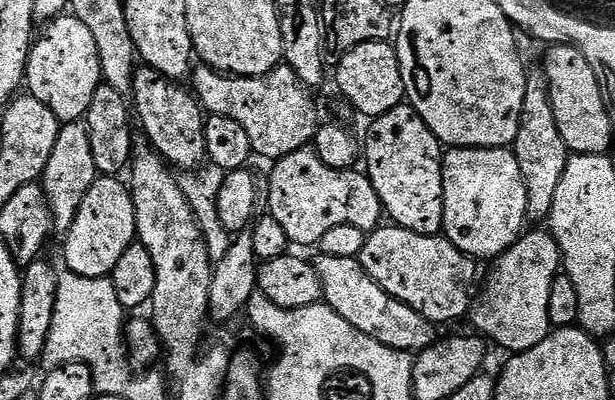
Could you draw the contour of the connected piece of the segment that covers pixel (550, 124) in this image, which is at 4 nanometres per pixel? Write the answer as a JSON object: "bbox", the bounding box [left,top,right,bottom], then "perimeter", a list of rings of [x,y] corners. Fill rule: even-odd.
{"bbox":[511,68,571,223],"perimeter":[[[540,68],[528,70],[521,112],[521,130],[511,148],[515,159],[519,159],[519,171],[523,171],[523,183],[527,187],[528,220],[537,221],[533,223],[544,222],[551,211],[551,203],[555,203],[555,190],[559,187],[559,179],[563,179],[563,171],[571,154],[567,143],[563,143],[563,135],[559,135],[555,113],[549,102],[549,84]]]}

